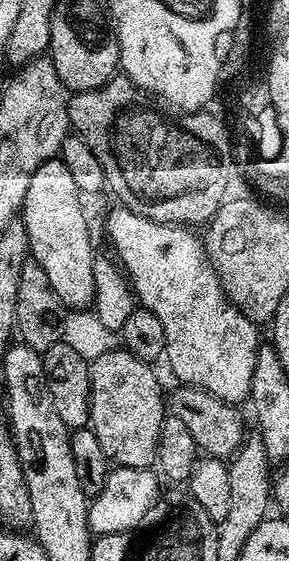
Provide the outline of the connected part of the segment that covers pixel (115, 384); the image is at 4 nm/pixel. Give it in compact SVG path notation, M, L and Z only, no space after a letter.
M123 347L103 354L90 362L91 370L91 419L89 428L97 435L101 451L105 451L108 462L119 467L146 469L155 461L155 452L159 446L159 432L165 416L165 393L159 386L159 377L146 361L135 358Z

